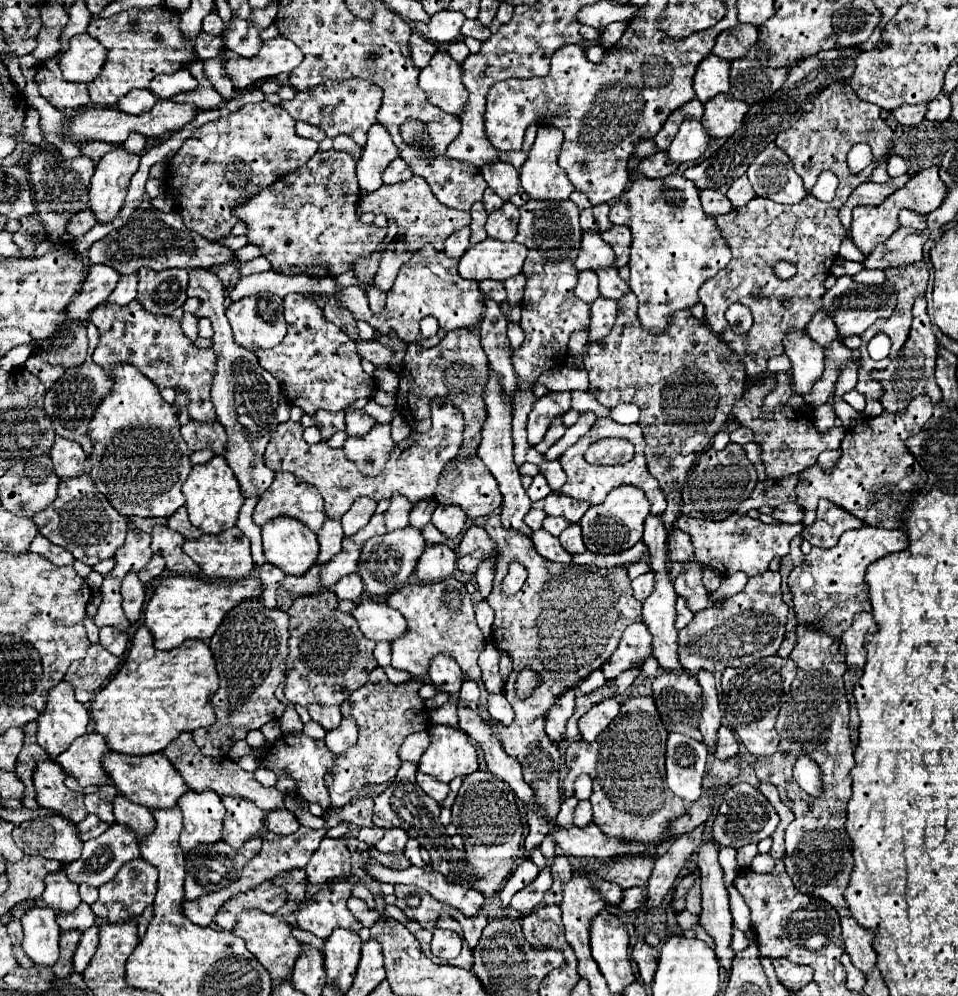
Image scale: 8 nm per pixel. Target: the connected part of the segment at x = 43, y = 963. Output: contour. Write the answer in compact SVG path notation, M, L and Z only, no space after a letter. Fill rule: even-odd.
M32 908L22 916L24 940L22 948L38 968L52 968L58 960L58 936L56 914L50 908Z

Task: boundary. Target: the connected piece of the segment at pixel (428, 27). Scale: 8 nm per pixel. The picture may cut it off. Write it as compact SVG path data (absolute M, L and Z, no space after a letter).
M442 10L442 12L434 14L428 24L416 24L414 30L426 40L448 44L460 36L460 28L462 28L464 20L466 18L462 16L462 12Z

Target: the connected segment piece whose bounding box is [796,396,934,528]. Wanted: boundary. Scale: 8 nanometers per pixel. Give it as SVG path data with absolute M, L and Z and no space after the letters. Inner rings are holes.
M918 396L914 402L908 404L906 410L898 414L882 412L880 416L864 418L854 428L846 430L840 446L842 456L832 472L810 466L798 474L800 482L796 488L796 496L798 504L806 512L802 524L810 526L814 522L818 500L826 498L854 514L868 526L900 528L900 514L908 504L908 492L914 488L924 488L926 484L926 472L918 464L918 460L910 456L906 440L922 430L922 426L932 416L932 408L934 406L928 396Z

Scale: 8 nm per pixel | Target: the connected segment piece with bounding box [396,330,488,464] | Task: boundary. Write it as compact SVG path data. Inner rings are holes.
M454 330L454 332L448 332L438 346L434 348L422 348L420 344L408 344L406 348L406 356L404 356L404 368L400 372L400 386L398 386L398 392L396 392L396 408L398 412L406 418L406 422L410 424L410 428L414 432L428 432L430 430L430 404L438 398L448 398L464 416L464 442L462 442L462 448L458 450L458 456L454 460L450 460L448 464L452 462L466 462L470 460L470 456L476 454L478 450L478 444L480 444L480 432L482 432L482 424L486 422L486 402L484 402L484 388L488 384L488 360L486 360L486 354L480 346L480 336L472 330Z

